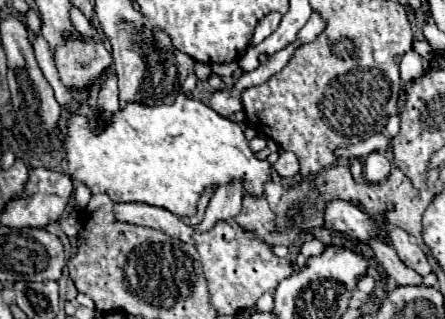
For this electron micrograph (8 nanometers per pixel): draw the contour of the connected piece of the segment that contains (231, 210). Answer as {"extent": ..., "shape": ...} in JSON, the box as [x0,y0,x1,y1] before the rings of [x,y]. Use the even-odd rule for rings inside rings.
{"extent":[194,183,242,233],"shape":[[[228,183],[226,187],[218,187],[212,195],[204,219],[194,225],[194,231],[204,233],[210,231],[218,221],[232,221],[242,207],[242,183]]]}

